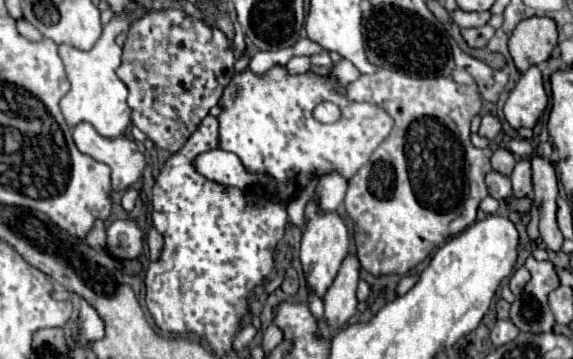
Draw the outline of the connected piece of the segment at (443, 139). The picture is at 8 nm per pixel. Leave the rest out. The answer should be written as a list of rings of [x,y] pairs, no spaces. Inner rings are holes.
[[[379,69],[373,75],[361,75],[357,81],[349,83],[345,87],[345,97],[351,103],[373,103],[393,119],[389,137],[375,149],[369,163],[349,179],[345,207],[355,221],[357,259],[361,267],[373,275],[405,275],[449,237],[471,225],[477,217],[481,199],[487,197],[485,175],[493,171],[489,161],[493,151],[477,149],[471,143],[469,131],[471,119],[481,113],[481,95],[475,85],[465,87],[447,77],[415,79],[399,71]]]

